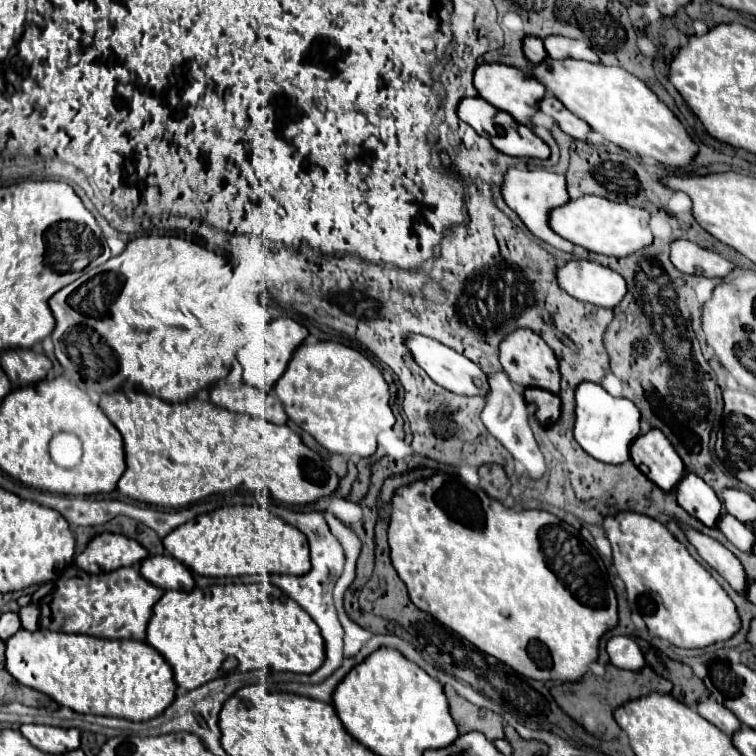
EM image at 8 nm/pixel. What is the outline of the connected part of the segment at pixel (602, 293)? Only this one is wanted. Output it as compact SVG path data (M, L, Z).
M569 261L565 267L559 267L557 281L571 297L599 307L615 307L627 295L625 279L593 261Z

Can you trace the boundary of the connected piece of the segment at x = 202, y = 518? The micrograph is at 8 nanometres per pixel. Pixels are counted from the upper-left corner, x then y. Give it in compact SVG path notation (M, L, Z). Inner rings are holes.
M227 505L203 513L165 535L163 545L197 575L235 577L253 573L305 575L311 569L307 537L259 505Z

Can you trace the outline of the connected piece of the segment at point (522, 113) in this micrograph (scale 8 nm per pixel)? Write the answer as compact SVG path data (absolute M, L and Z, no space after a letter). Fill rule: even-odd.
M485 63L475 69L475 89L479 97L487 99L491 105L501 107L503 111L511 113L515 121L531 127L531 117L539 111L539 101L545 97L545 87L533 75L521 71L519 67L503 65L503 63Z

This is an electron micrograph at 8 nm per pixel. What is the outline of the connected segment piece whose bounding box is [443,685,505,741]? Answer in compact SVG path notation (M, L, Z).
M445 685L443 689L445 689L445 695L449 699L451 717L455 719L455 725L459 727L461 733L483 731L483 735L487 735L491 741L505 737L503 725L501 725L501 715L469 703L451 685Z

